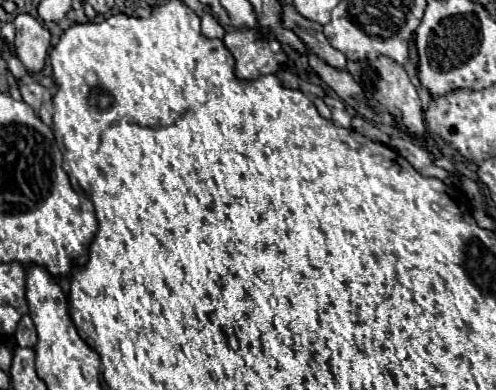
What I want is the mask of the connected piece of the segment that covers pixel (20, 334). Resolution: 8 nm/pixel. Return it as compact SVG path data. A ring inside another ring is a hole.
M24 315L18 323L18 329L16 329L16 343L20 347L34 347L38 343L38 337L36 337L36 329L34 329L34 323L28 315Z

